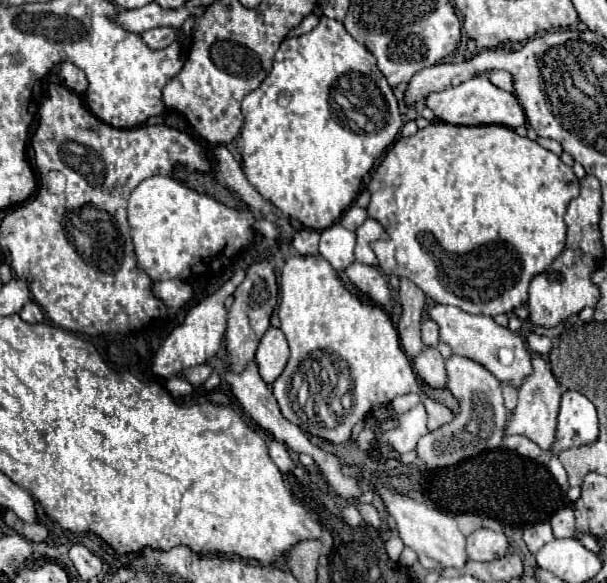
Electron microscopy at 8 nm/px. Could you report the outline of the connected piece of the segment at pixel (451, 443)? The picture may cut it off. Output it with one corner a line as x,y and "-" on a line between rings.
459,355
449,357
445,365
447,365
447,389
459,401
459,413
453,417
451,423
445,423
443,427
429,431
423,439
419,439
415,451
423,467
427,467
427,471
461,463
467,457
485,451
487,447
497,449
503,441
503,427
507,423
501,383
483,365

